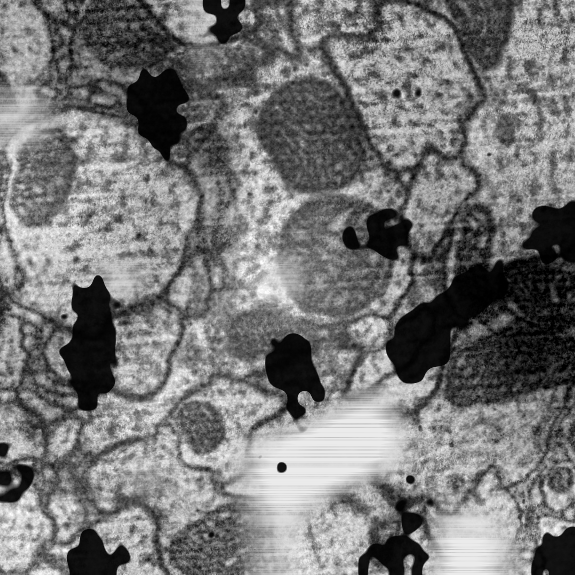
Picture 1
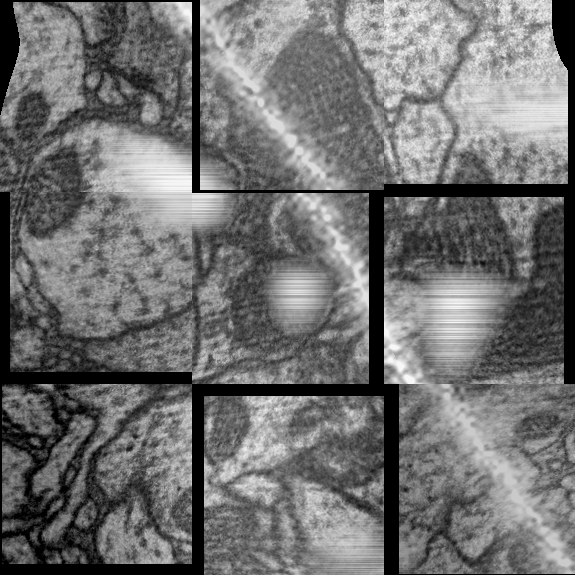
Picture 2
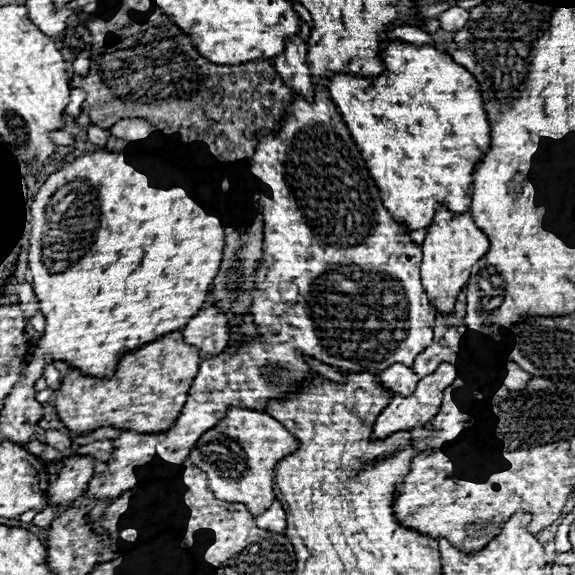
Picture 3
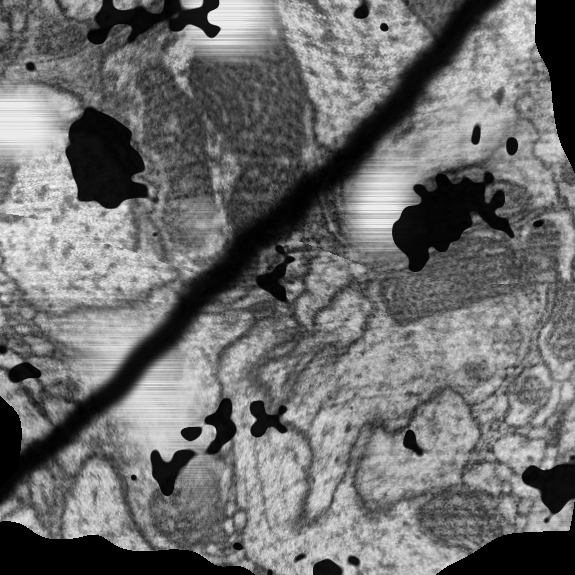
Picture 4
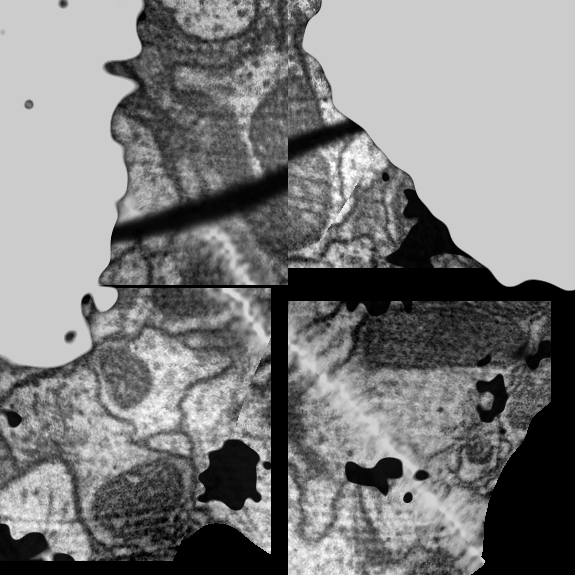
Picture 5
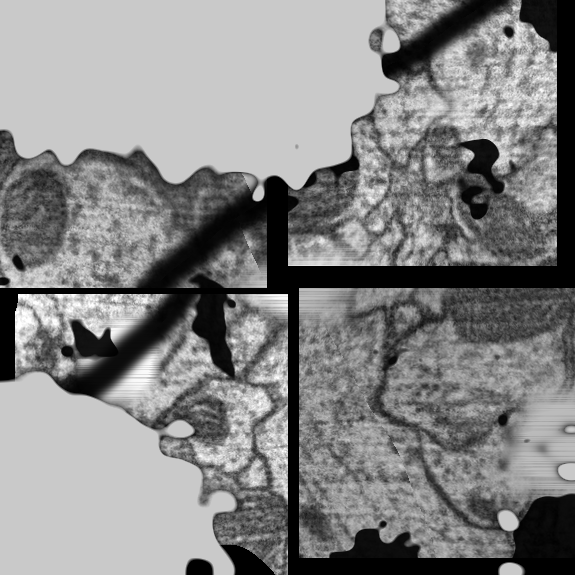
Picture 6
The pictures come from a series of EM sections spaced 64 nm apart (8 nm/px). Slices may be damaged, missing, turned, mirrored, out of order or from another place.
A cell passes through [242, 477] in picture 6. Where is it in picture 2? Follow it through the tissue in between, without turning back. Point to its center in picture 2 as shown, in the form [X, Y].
[260, 489]

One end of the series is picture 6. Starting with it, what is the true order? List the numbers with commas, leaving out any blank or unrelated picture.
6, 3, 1, 5, 4, 2

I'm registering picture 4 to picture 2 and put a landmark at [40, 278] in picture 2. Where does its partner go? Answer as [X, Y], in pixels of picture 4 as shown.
[4, 259]

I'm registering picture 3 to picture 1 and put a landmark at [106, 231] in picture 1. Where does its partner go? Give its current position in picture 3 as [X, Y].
[129, 281]

